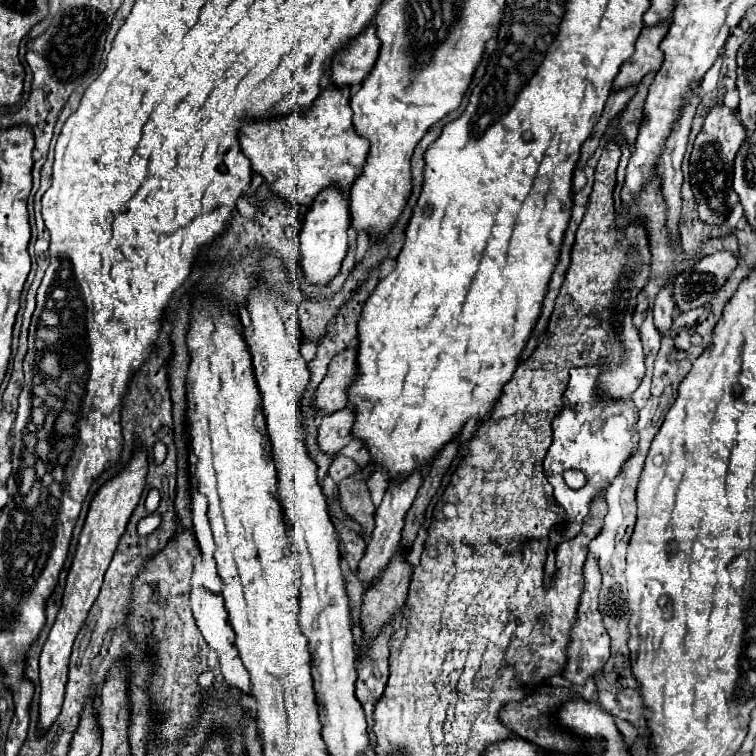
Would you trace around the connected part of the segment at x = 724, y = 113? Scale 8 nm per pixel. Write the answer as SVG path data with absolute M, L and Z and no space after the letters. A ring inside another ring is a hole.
M715 106L705 116L703 128L695 138L691 160L689 160L689 176L691 176L691 190L695 194L699 220L709 226L721 226L729 218L731 210L737 206L737 196L731 190L733 184L733 160L739 152L741 144L745 142L745 128L739 122L737 114L733 114L725 106Z

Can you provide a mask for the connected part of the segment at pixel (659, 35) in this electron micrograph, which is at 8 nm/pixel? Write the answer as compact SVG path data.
M659 24L653 28L643 28L639 36L639 44L635 44L635 56L623 64L619 76L615 78L613 90L637 86L645 74L659 70L663 62L663 52L659 52L659 44L665 38L669 24Z

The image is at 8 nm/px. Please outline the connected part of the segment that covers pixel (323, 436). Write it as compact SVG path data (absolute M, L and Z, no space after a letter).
M343 408L331 414L321 416L321 424L317 428L319 448L327 454L337 454L351 438L351 430L355 424L355 408Z

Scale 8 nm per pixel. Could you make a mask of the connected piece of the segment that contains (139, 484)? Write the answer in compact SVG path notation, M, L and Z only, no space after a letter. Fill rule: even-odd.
M137 450L133 460L129 462L129 466L121 474L117 474L113 480L103 484L91 502L85 526L83 526L81 536L79 536L79 546L77 546L77 552L75 552L75 558L73 558L73 564L71 564L69 576L67 576L63 604L61 604L57 620L49 632L49 638L47 638L43 652L41 652L41 658L39 658L39 674L41 674L39 732L45 732L61 712L73 642L75 642L95 598L99 596L99 590L103 584L103 574L109 568L111 558L115 554L115 548L119 544L119 538L125 532L125 526L129 522L129 516L141 498L141 492L145 486L145 474L147 474L147 454L143 450Z

